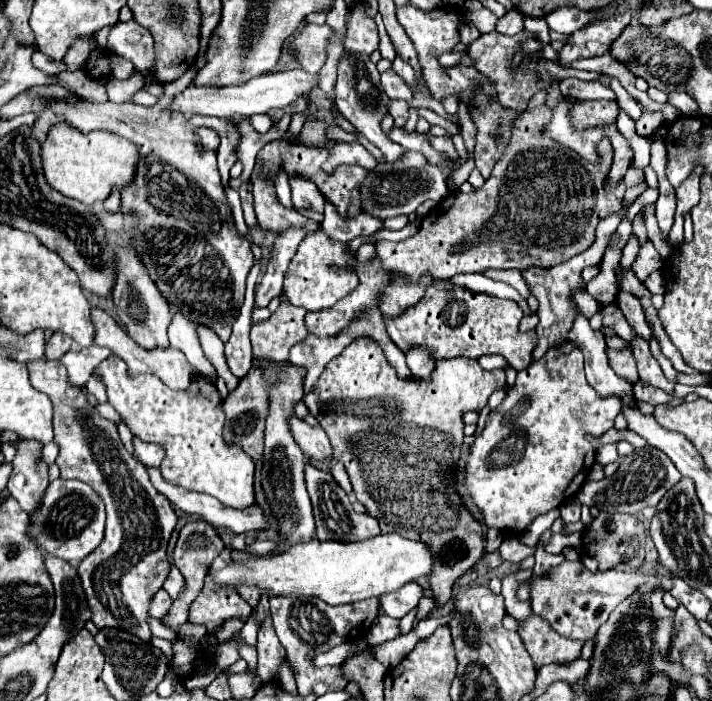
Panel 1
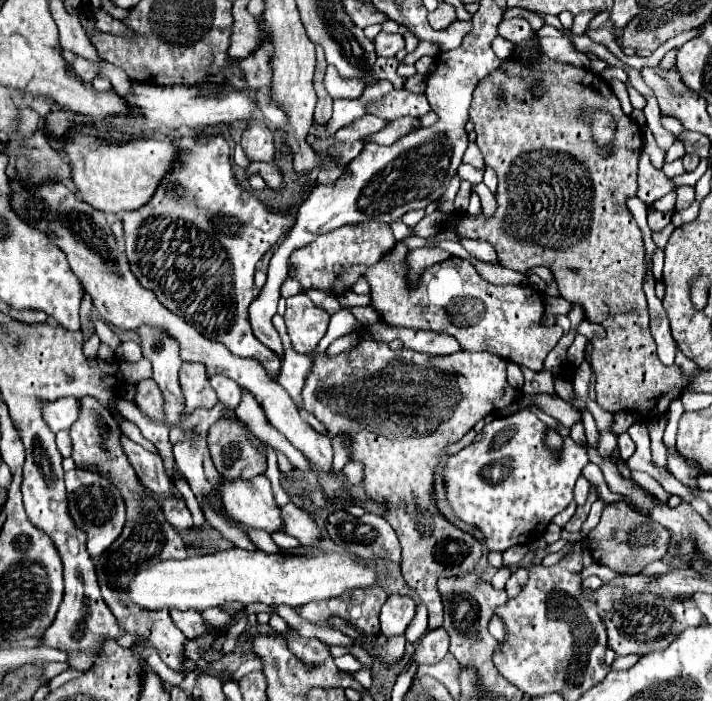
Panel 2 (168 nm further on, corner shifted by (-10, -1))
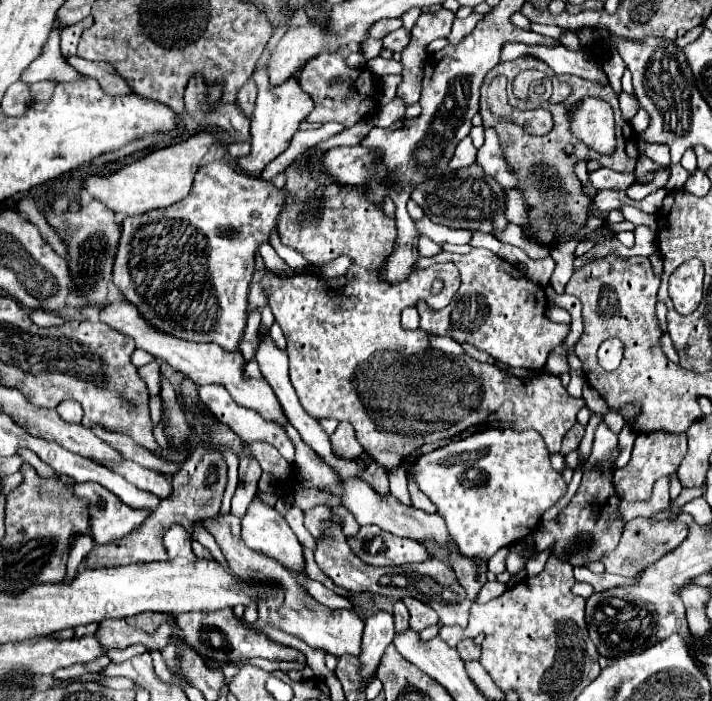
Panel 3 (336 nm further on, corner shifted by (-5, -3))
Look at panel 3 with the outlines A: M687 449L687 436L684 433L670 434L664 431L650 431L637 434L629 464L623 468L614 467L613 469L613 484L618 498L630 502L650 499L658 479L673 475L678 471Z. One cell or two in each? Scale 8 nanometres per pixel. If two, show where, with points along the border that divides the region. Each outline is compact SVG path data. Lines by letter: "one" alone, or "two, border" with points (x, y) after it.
A: one

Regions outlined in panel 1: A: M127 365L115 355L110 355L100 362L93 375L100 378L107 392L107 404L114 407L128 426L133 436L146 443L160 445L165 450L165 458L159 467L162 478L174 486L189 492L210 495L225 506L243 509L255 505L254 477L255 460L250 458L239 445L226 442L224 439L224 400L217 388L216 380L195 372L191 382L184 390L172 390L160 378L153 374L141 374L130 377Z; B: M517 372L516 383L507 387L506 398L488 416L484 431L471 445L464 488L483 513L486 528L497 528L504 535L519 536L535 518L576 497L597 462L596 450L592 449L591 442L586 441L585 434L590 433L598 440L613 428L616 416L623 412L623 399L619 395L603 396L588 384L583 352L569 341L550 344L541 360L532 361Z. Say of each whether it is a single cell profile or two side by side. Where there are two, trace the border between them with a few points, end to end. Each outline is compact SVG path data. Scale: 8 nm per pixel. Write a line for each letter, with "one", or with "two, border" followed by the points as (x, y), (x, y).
A: one
B: one

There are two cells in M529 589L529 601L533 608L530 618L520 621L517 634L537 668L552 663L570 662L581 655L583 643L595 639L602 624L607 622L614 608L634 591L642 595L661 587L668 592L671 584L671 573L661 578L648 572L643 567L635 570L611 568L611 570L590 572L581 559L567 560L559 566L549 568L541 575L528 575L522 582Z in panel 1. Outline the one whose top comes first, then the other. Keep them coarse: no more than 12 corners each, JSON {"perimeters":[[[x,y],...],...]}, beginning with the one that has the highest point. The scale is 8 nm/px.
{"perimeters":[[[567,560],[522,582],[536,617],[595,639],[634,591],[661,587],[643,567],[590,572]],[[533,613],[520,621],[536,669],[577,660],[583,642],[561,636]]]}

